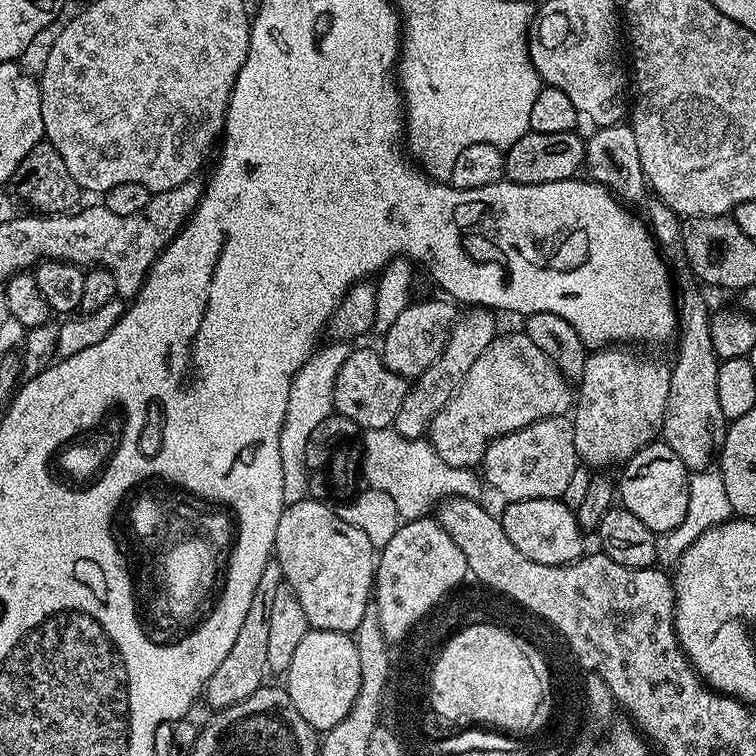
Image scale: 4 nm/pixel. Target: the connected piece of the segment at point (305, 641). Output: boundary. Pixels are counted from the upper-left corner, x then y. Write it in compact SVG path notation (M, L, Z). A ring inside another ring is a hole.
M312 628L302 638L286 673L290 702L317 733L328 732L354 706L362 682L362 665L358 662L358 646L347 632L331 632Z

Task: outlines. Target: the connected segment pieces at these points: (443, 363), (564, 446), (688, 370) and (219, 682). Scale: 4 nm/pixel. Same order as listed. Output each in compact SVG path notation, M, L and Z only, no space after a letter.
M482 307L469 309L457 319L449 329L448 340L443 352L409 387L407 396L402 400L401 409L395 416L393 428L410 440L421 439L426 433L433 417L438 415L446 402L457 392L466 374L474 366L498 335L497 317L493 311Z
M567 415L551 416L520 428L517 432L496 437L484 455L482 476L487 487L489 484L498 495L505 496L503 498L505 501L533 500L534 498L554 500L562 496L577 467L578 457L574 450L574 426L571 419Z
M688 284L684 288L684 296L682 292L682 315L678 320L678 341L680 340L680 345L676 348L676 361L671 361L670 364L670 394L668 395L668 405L666 406L666 418L664 419L664 431L662 433L663 443L670 446L670 450L674 450L674 454L678 454L678 458L682 458L682 462L690 470L704 470L709 467L708 464L713 463L714 457L718 452L718 441L721 439L722 433L726 428L726 421L724 415L722 414L722 406L718 406L718 370L720 369L721 359L716 356L714 343L711 342L711 322L712 316L710 311L708 312L708 304L704 301L704 296L695 288L694 285Z
M273 558L268 561L266 570L262 570L262 578L258 578L258 590L254 590L254 602L250 602L250 610L242 622L242 627L238 629L234 647L230 649L230 654L226 654L226 658L222 658L218 670L214 670L210 682L204 687L202 696L205 701L208 699L209 709L232 708L236 704L241 704L265 683L264 676L269 675L266 650L270 631L270 605L278 586L283 583L282 566Z

